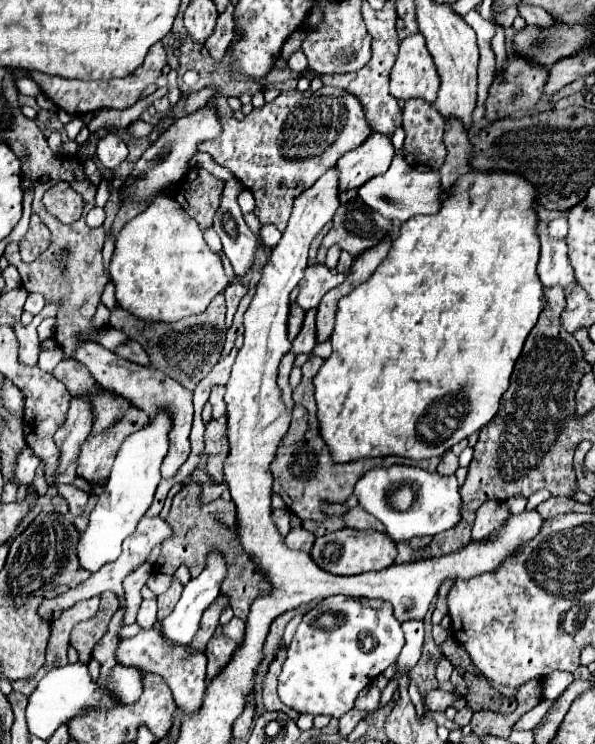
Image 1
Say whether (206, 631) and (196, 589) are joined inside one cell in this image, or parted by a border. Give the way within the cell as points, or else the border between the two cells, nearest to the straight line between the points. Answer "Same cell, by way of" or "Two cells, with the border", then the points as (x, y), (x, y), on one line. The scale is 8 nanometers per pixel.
Two cells, with the border (188, 646), (188, 643), (195, 639), (196, 633), (199, 631), (203, 612), (221, 594)

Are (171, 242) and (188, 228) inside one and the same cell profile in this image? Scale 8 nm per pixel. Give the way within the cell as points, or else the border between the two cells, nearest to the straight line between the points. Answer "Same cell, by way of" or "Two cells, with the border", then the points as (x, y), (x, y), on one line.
Same cell, by way of (181, 238)

